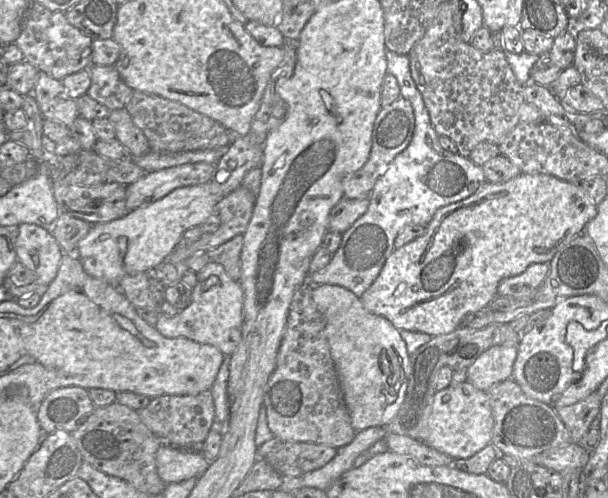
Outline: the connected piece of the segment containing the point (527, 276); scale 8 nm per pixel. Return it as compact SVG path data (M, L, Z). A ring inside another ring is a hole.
M549 262L531 264L522 274L502 279L497 287L497 296L527 298L539 289L549 271Z

